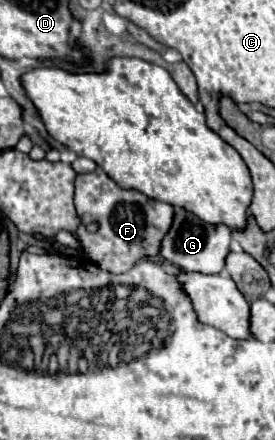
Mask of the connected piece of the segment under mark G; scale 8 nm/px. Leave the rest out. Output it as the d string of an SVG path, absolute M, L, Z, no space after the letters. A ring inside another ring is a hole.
M174 207L174 221L170 231L160 243L160 255L174 263L184 271L198 271L198 273L220 273L224 269L224 259L230 247L230 229L226 225L212 225L198 219L194 213Z

